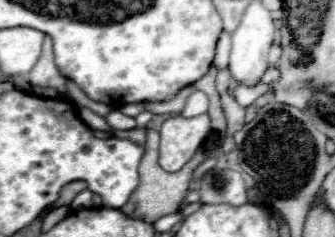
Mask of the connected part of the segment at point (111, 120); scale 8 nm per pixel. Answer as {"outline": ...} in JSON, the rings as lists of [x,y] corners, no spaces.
{"outline":[[[113,109],[111,113],[107,113],[107,115],[105,115],[105,121],[107,121],[107,125],[109,125],[113,131],[135,129],[135,119],[123,115],[119,109]]]}

